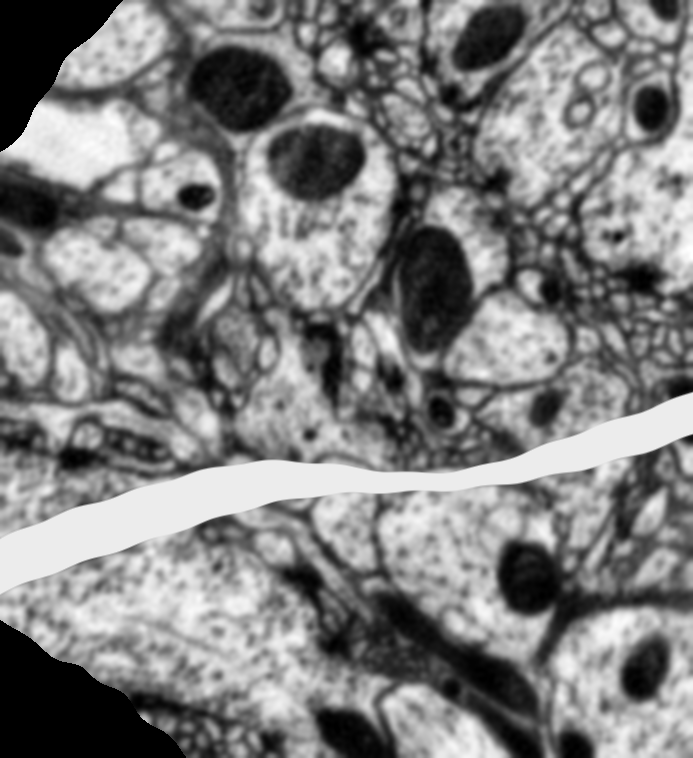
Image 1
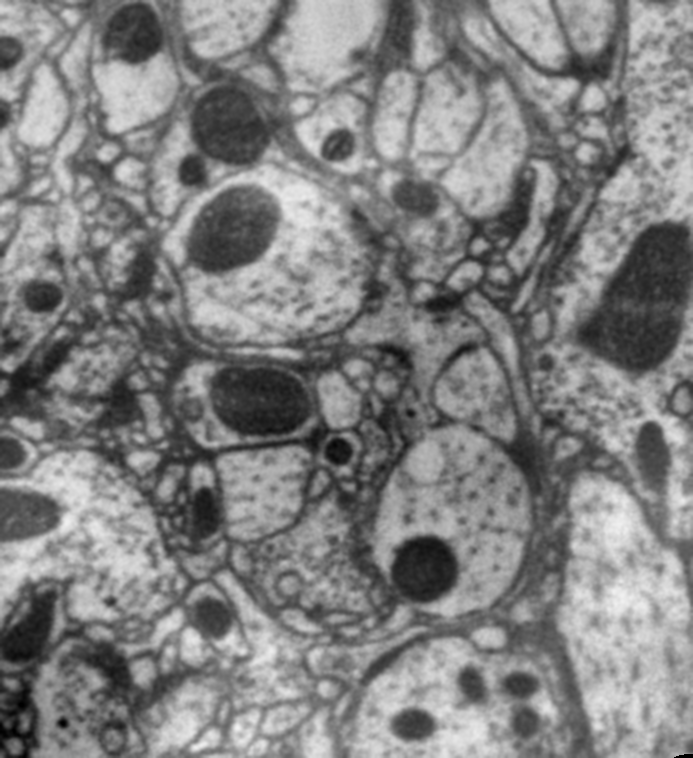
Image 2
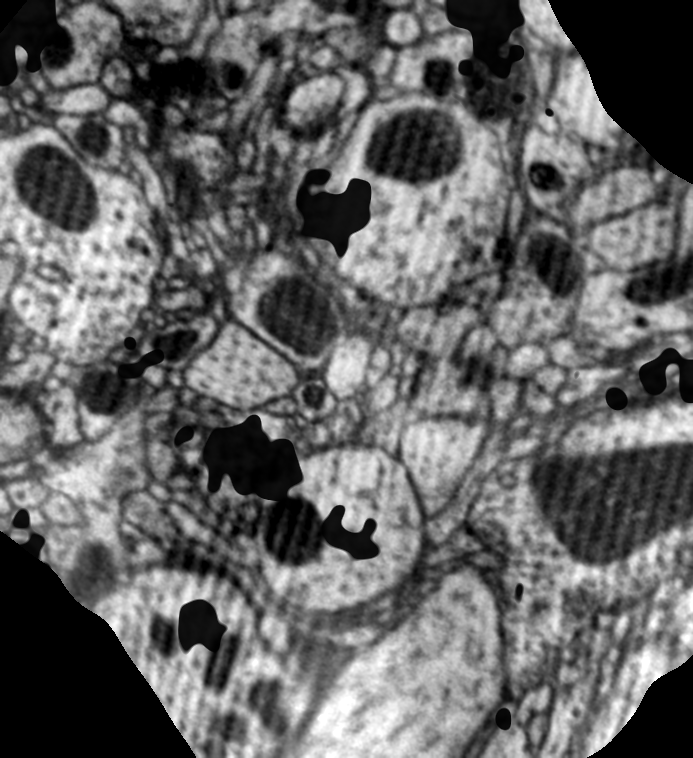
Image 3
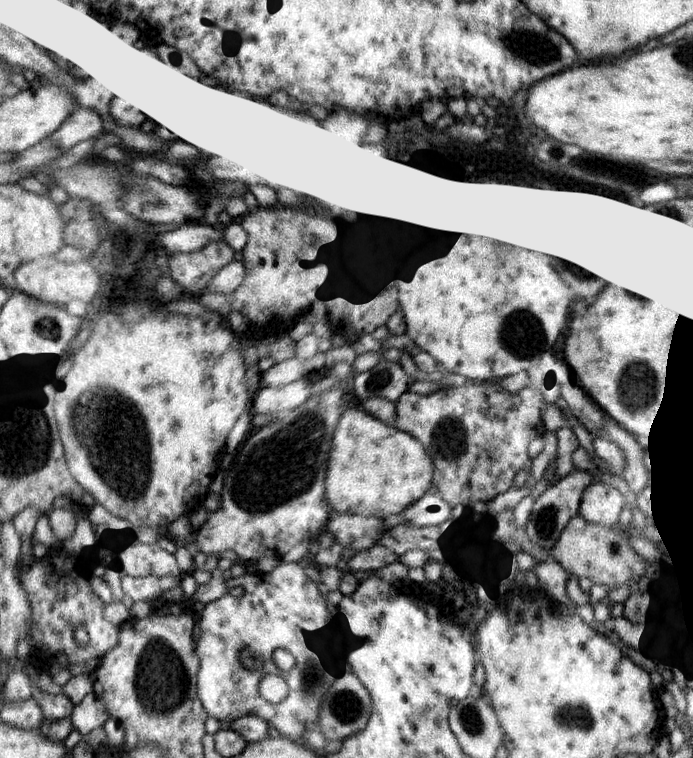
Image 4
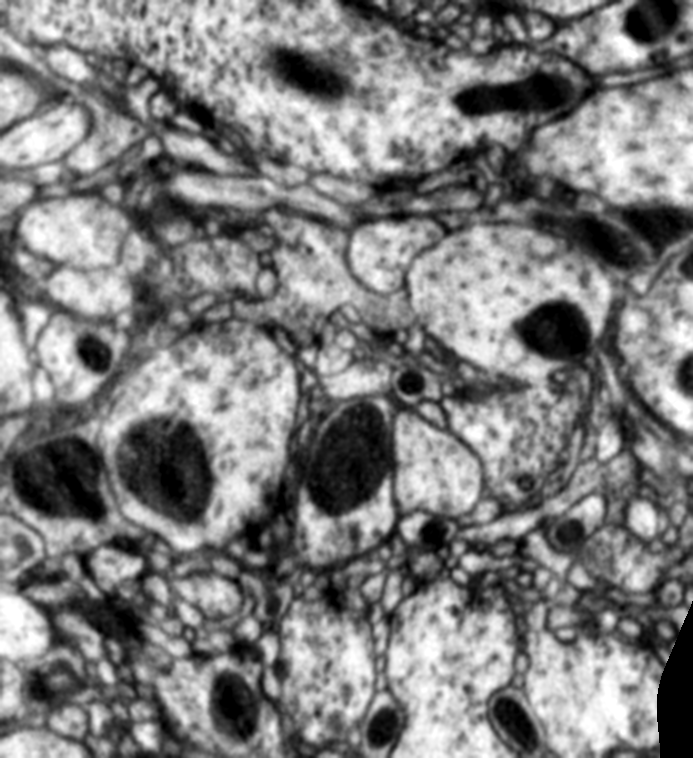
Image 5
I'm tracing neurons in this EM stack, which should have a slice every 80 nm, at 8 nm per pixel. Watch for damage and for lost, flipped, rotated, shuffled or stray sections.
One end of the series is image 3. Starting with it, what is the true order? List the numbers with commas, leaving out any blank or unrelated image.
3, 2, 5, 1, 4

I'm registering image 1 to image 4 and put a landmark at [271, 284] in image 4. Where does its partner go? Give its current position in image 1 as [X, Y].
[289, 377]

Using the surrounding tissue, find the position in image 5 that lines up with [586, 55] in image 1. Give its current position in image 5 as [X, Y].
[318, 741]

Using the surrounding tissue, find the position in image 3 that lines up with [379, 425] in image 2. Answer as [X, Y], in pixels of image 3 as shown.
[357, 411]

